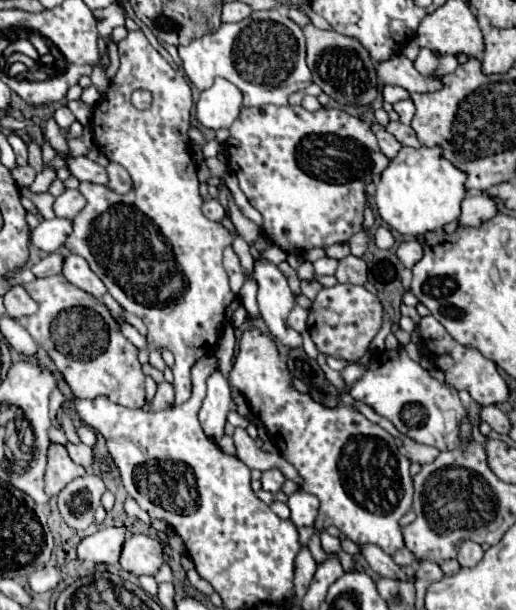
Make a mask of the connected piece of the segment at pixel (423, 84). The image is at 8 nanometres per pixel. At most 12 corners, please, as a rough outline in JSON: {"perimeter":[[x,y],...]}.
{"perimeter":[[400,52],[376,62],[382,84],[408,92],[440,88]]}

